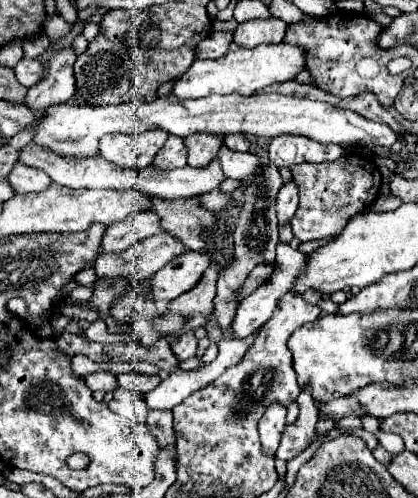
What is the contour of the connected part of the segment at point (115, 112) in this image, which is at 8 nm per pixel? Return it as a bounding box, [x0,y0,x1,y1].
[34,93,398,157]

